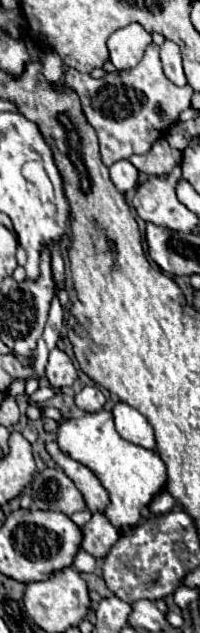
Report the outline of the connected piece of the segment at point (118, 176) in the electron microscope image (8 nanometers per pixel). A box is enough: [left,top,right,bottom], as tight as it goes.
[110,160,138,194]

